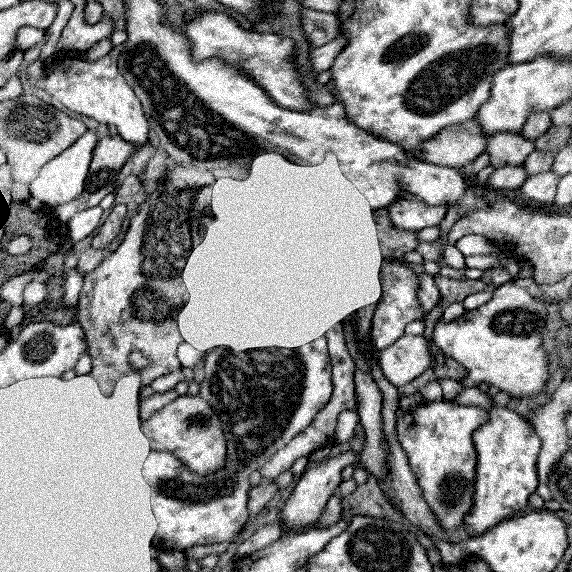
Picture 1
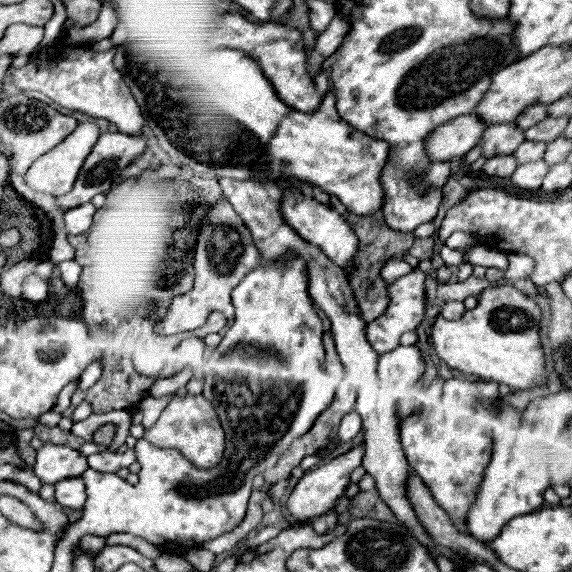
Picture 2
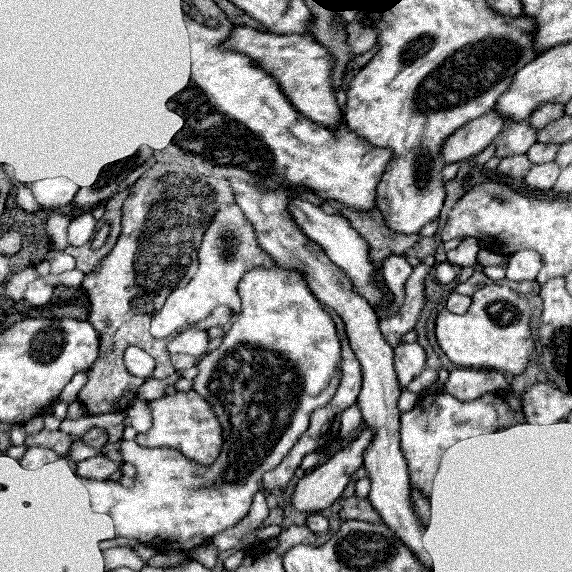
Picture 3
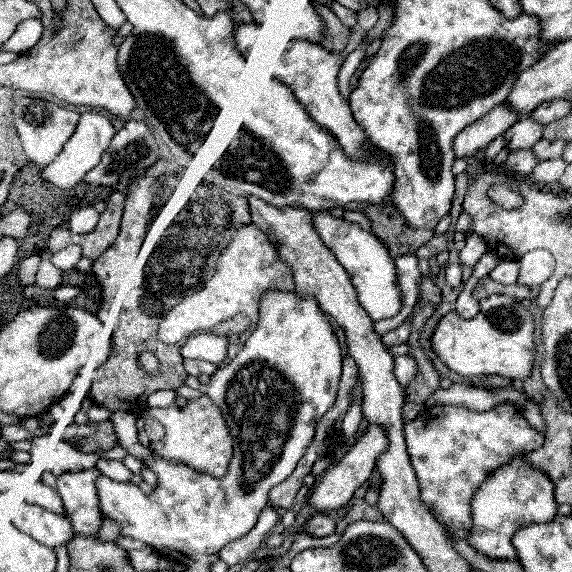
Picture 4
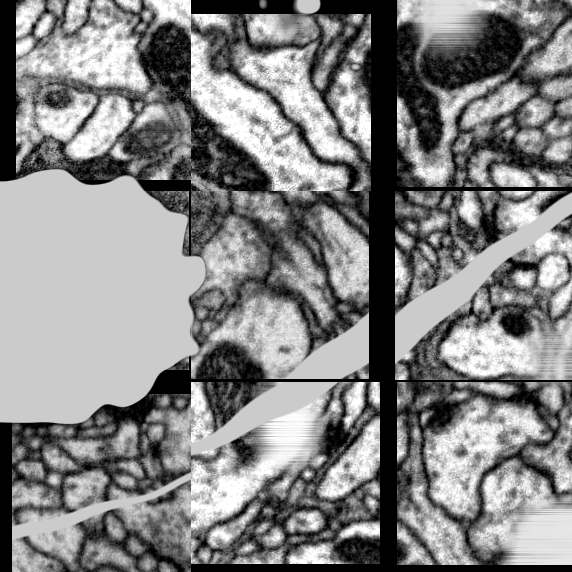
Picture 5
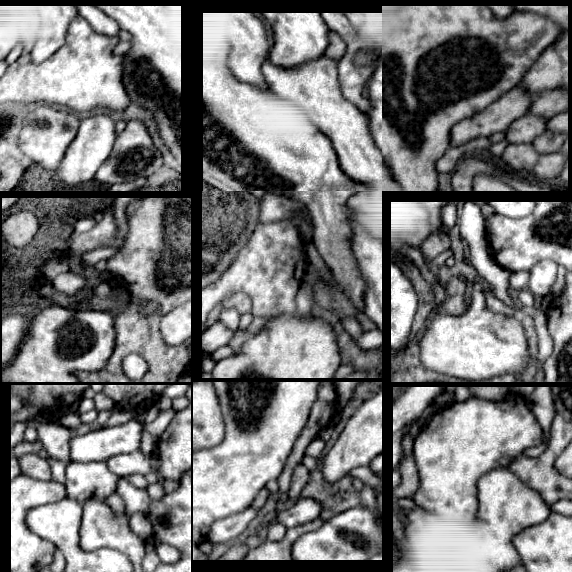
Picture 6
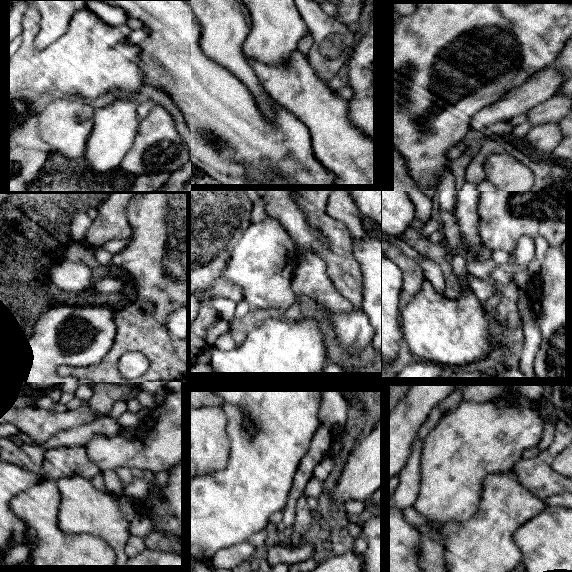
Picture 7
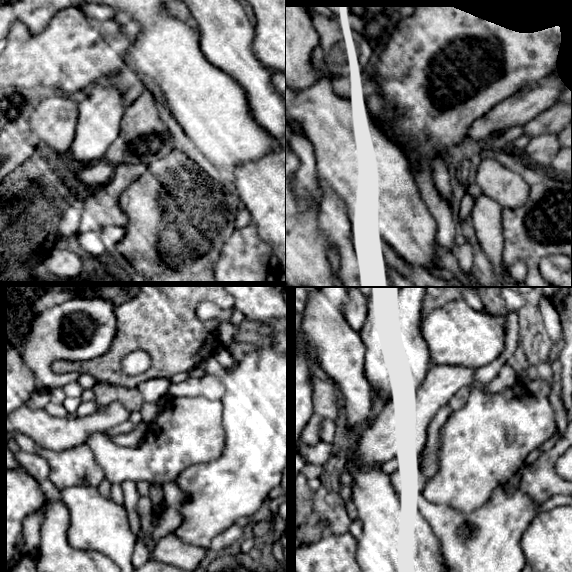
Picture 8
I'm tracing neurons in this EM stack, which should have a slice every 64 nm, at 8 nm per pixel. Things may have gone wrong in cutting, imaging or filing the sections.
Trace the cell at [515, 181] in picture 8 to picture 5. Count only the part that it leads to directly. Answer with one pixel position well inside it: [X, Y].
[511, 179]

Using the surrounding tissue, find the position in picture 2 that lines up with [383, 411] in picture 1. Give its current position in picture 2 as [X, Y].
[389, 416]

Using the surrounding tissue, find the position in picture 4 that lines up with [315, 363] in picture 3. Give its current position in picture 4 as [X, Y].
[316, 374]

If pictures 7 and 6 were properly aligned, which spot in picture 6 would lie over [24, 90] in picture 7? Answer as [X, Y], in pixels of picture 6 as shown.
[16, 100]

